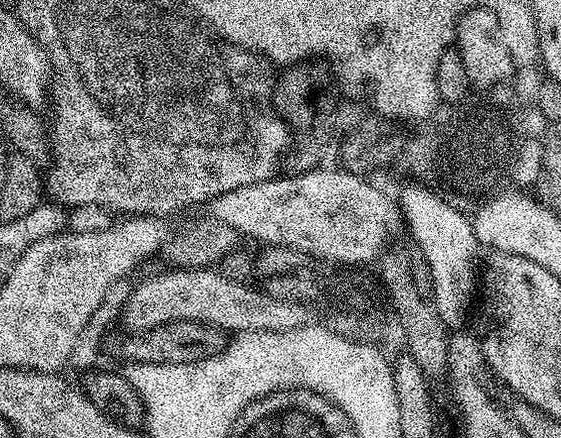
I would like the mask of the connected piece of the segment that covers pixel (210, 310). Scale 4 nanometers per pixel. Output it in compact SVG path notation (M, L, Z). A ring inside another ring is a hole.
M175 268L163 272L160 276L151 276L143 280L135 289L130 289L126 304L121 313L122 323L128 324L131 332L144 332L153 326L161 326L178 320L196 320L199 324L212 324L214 328L227 334L242 334L244 332L284 332L294 328L302 328L312 319L312 309L306 304L281 302L277 298L269 298L262 287L251 288L250 283L229 282L215 268Z

